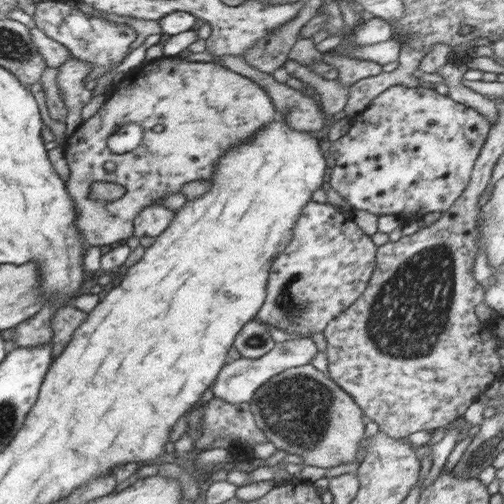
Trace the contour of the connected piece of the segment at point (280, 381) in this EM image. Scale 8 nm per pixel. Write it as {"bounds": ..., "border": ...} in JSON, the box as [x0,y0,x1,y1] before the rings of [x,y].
{"bounds":[249,363,366,468],"border":[[[310,363],[304,366],[290,368],[268,379],[255,393],[249,402],[257,427],[264,432],[267,440],[277,449],[298,454],[303,460],[303,466],[319,466],[332,468],[352,462],[364,438],[366,417],[356,401],[340,388],[326,371],[316,369]]]}

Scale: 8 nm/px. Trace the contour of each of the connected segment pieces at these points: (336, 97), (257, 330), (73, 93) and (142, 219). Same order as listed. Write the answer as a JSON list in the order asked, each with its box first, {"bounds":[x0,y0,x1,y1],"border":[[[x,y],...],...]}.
[{"bounds":[282,60,352,116],"border":[[[288,60],[282,67],[291,77],[303,81],[309,87],[310,92],[317,94],[321,99],[319,104],[324,114],[334,116],[346,107],[352,85],[342,85],[342,82],[337,80],[324,79],[310,67],[296,61]]]},{"bounds":[233,320,275,359],"border":[[[253,320],[239,332],[233,345],[240,356],[252,359],[264,356],[275,344],[275,340],[266,330],[266,324]]]},{"bounds":[56,60,93,137],"border":[[[82,60],[66,61],[62,67],[58,67],[58,75],[56,75],[56,86],[60,89],[63,101],[68,109],[67,131],[65,134],[69,137],[82,123],[82,109],[93,98],[90,94],[91,86],[84,84],[88,73],[92,71],[92,66],[88,62]]]},{"bounds":[133,203,175,240],"border":[[[160,203],[151,204],[143,208],[142,212],[133,220],[133,237],[142,240],[148,236],[154,240],[167,229],[174,217],[175,211],[168,207],[160,205]]]}]

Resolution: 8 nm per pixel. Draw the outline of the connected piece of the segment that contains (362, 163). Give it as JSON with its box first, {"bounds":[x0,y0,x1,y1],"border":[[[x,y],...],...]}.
{"bounds":[327,85,490,222],"border":[[[401,85],[392,86],[384,90],[384,92],[370,102],[368,108],[362,113],[353,116],[350,123],[350,131],[334,141],[331,151],[327,154],[327,158],[332,165],[332,174],[327,178],[330,186],[349,203],[353,211],[365,210],[379,217],[394,215],[403,220],[403,222],[418,221],[427,212],[444,212],[455,203],[455,200],[462,194],[466,186],[468,186],[471,171],[476,166],[479,152],[487,139],[490,129],[488,119],[483,114],[478,113],[474,108],[455,102],[449,98],[449,95],[441,96],[435,89],[421,87],[406,88]]]}

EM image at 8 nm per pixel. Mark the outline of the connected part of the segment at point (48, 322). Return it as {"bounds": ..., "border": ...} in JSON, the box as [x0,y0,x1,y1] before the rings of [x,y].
{"bounds":[14,305,57,347],"border":[[[46,305],[38,314],[15,327],[14,344],[33,347],[50,342],[53,337],[52,321],[57,308]]]}

